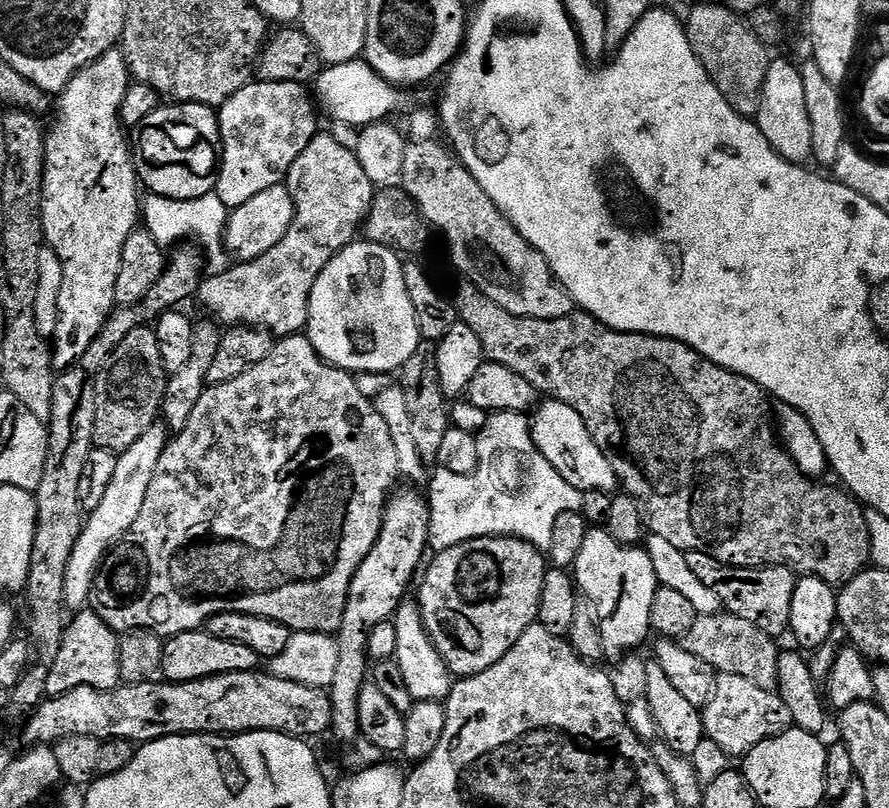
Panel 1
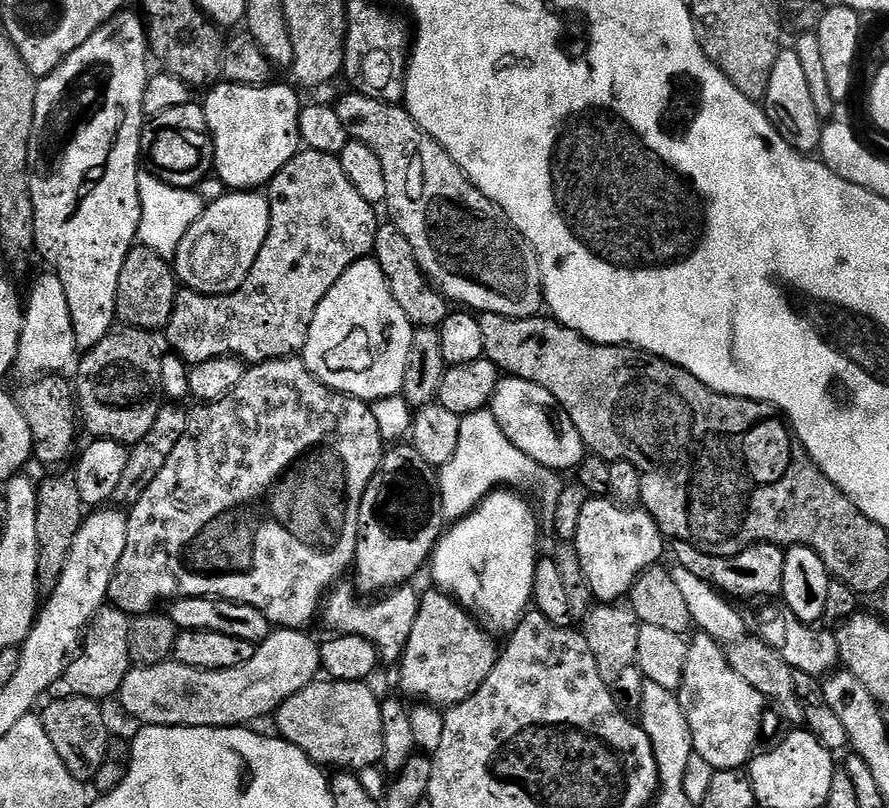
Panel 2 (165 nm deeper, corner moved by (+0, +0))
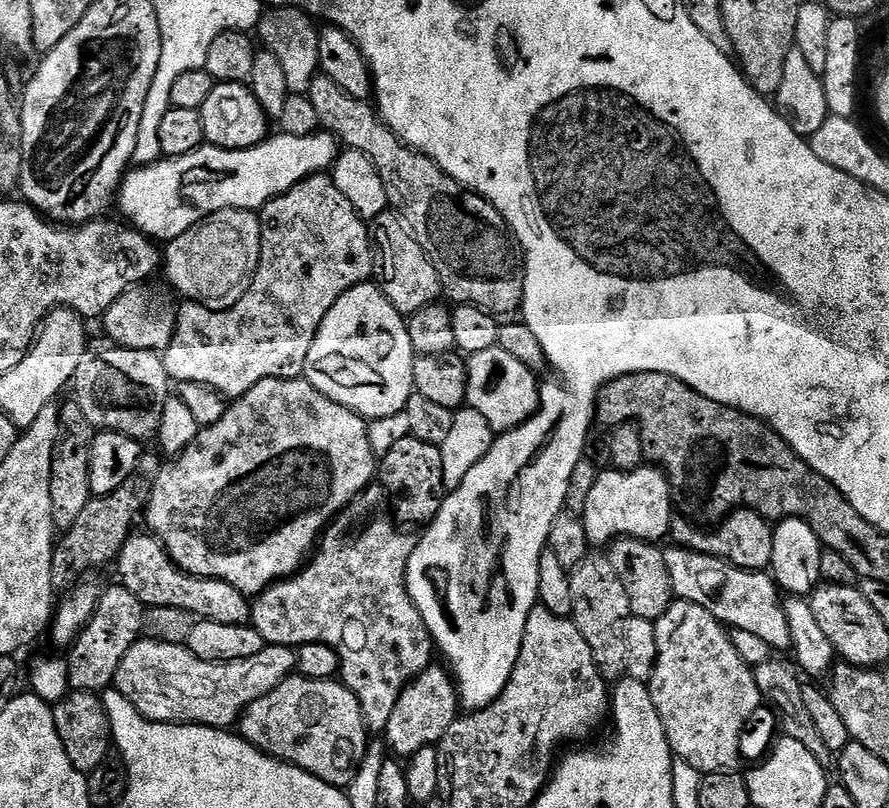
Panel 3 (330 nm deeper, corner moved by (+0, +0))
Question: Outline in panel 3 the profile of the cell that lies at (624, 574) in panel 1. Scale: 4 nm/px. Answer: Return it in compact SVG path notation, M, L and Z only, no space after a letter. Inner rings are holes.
M641 466L633 472L601 471L590 490L590 498L586 498L582 519L589 545L608 546L621 538L660 542L671 533L673 515L672 486L667 476L655 466Z

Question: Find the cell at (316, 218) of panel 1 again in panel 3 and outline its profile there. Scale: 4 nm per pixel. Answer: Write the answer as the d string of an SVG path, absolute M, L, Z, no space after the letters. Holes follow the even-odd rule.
M331 175L298 182L259 209L258 215L260 261L250 290L234 307L221 312L195 302L181 303L175 309L173 338L162 352L169 381L196 382L225 398L235 398L263 380L303 377L306 354L330 306L346 290L373 279L369 225L334 186Z

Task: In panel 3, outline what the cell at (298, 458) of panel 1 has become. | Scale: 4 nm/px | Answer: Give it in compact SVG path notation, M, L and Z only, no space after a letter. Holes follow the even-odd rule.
M270 378L258 382L246 394L235 397L225 407L222 418L214 422L214 426L201 428L200 433L186 446L181 456L165 463L152 484L152 493L148 499L146 517L148 516L147 531L164 545L168 557L173 564L191 576L201 576L207 580L230 582L239 592L249 598L255 598L265 592L271 584L286 580L296 575L306 563L306 557L315 549L323 531L336 519L336 515L348 505L354 497L359 496L365 488L373 483L378 472L378 457L372 451L368 437L369 421L358 413L350 411L346 406L323 396L309 380L297 378L294 380L279 380Z

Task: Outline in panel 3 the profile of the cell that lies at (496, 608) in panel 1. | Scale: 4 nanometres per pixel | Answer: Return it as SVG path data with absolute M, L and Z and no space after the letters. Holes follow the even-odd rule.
M433 662L422 674L418 674L402 690L402 698L394 705L394 714L383 733L382 740L387 751L396 758L411 758L418 750L439 745L440 739L450 730L461 711L460 693L456 691L455 679L443 663Z

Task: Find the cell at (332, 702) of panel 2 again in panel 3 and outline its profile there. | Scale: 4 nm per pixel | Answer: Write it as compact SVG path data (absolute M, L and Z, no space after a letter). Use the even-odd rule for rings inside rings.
M299 674L289 676L277 688L270 690L268 696L258 698L244 709L238 721L238 732L246 742L260 751L286 764L293 764L295 768L306 770L314 774L314 778L341 790L347 789L352 783L370 747L370 733L364 722L362 706L356 695L336 678L308 680Z

